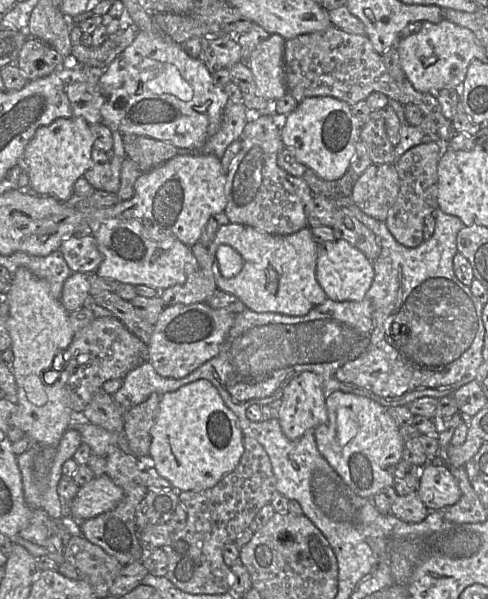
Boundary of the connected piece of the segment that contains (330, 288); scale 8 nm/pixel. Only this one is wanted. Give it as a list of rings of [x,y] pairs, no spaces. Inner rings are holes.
[[[341,238],[319,244],[316,278],[327,298],[334,301],[361,301],[374,279],[373,262]]]

